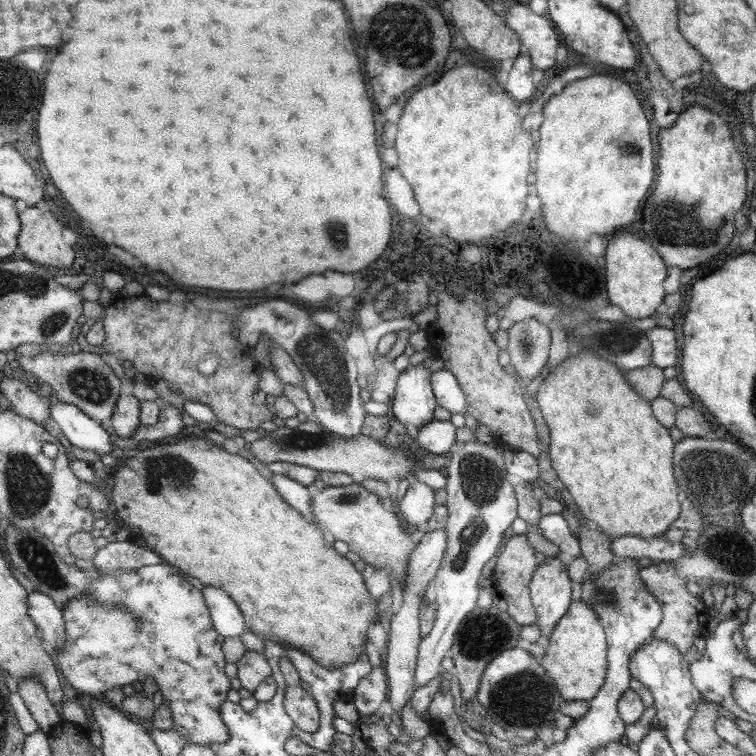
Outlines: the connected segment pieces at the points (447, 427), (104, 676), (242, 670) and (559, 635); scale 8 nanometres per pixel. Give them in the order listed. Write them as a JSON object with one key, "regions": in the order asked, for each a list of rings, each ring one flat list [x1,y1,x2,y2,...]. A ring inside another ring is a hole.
{"regions":[[[432,420,419,428,415,439,427,453,443,455,450,450,456,440,456,428,449,420]],[[155,564,147,567,140,567,136,571,126,572,122,569,110,571,110,575,100,575,98,579,94,579,90,584,87,594,83,594,79,598,72,598,65,606,63,606,62,614,64,614,64,628,66,628,66,641,62,643,62,647,54,651,54,658,60,664,60,670,64,672,66,680,70,682,70,686,74,690,81,693,81,697,101,697,106,690,118,688,119,686,128,686,136,680,144,681,148,676,154,678,154,682,158,684,160,694,162,694,163,704,166,704,172,712,172,720,174,720,173,730,184,738,189,744,212,745,216,743,225,744,231,740,229,729,222,721,220,716,220,704,226,700,228,690,230,690,230,680,224,672,224,655,223,637,212,624,211,610,207,606,206,598,202,596,200,590,196,590,190,582,182,578,182,574,178,574,179,569,168,564]],[[249,649,244,652,236,666,241,687,246,688,251,693,256,692,260,682,272,674,270,661,265,654]],[[581,600,572,602,571,610,559,620,555,631,543,642,546,646,540,665,552,677,563,701,592,700,604,686,608,662,608,646,599,616]]]}

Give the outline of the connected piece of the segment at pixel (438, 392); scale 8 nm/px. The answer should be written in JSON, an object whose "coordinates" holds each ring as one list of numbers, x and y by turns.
{"coordinates":[[445,368,432,373,431,380,434,396,438,404,452,414,463,414,468,428,476,428,475,419,466,412,466,396,452,372]]}

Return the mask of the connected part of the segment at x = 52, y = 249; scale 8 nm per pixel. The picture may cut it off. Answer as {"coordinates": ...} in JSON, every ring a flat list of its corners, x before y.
{"coordinates":[[27,207,20,212,20,220,24,220,24,232,20,232,20,250,32,263,68,268,74,262,72,246,62,240,60,222,48,212,40,212,38,208]]}

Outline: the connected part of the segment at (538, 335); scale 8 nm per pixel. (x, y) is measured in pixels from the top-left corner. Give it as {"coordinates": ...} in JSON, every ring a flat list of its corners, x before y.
{"coordinates":[[528,318,515,322,507,332,507,351,511,358,512,372,527,382,535,379,540,373,545,373,544,364,548,360,548,350,550,350,550,330,548,327,535,318]]}

